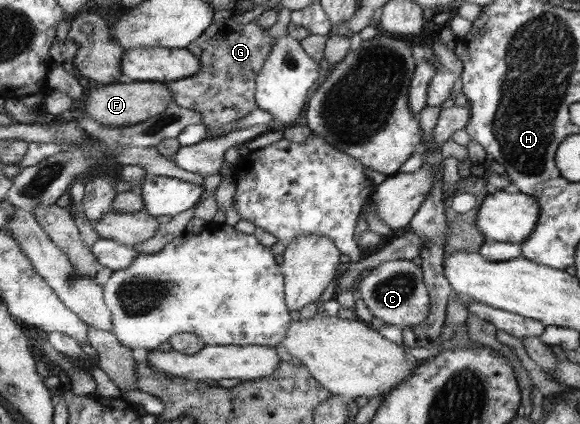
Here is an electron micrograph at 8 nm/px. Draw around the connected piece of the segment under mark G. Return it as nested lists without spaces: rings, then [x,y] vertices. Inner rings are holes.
[[[233,16],[216,20],[187,47],[201,60],[201,70],[194,76],[168,83],[174,92],[173,104],[202,114],[207,130],[216,129],[226,123],[242,120],[257,108],[257,76],[272,53],[276,37],[266,36],[256,22],[235,24]]]

